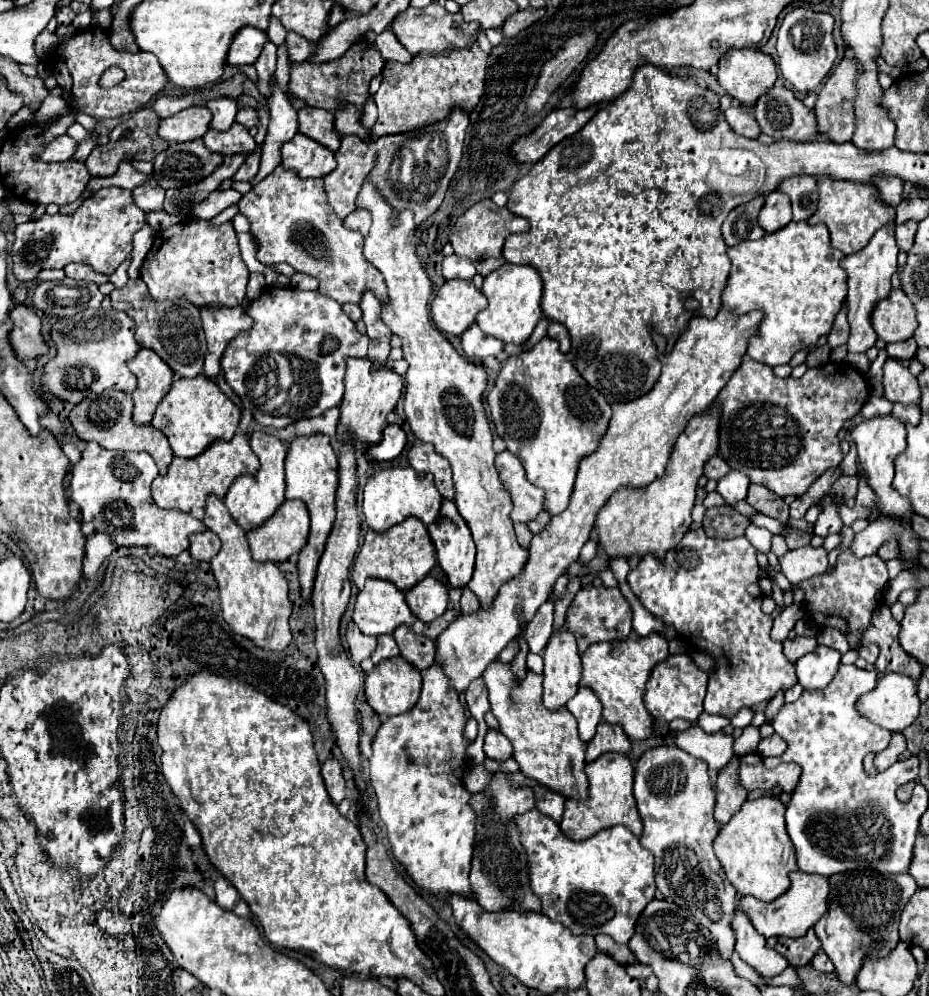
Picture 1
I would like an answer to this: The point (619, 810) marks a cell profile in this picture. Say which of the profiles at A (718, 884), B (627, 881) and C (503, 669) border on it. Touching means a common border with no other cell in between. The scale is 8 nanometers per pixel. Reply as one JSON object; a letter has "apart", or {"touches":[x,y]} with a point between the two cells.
{"A":{"touches":[635,801]},"B":{"touches":[597,832]},"C":{"touches":[588,787]}}

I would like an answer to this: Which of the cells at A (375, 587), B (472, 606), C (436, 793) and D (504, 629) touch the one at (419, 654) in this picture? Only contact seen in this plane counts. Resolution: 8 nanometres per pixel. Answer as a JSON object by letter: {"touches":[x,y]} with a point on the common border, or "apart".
{"A":{"touches":[402,625]},"B":"apart","C":{"touches":[427,666]},"D":{"touches":[435,651]}}

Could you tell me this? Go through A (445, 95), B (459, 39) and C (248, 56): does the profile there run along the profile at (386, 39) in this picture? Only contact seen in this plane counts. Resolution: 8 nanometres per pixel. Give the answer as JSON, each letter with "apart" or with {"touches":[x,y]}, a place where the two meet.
{"A":{"touches":[401,62]},"B":{"touches":[400,41]},"C":"apart"}

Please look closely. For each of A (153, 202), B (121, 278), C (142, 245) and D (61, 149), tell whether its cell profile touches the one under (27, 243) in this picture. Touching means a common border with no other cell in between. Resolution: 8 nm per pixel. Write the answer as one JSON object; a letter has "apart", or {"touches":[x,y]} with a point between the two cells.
{"A":{"touches":[136,203]},"B":{"touches":[121,264]},"C":{"touches":[134,235]},"D":"apart"}

